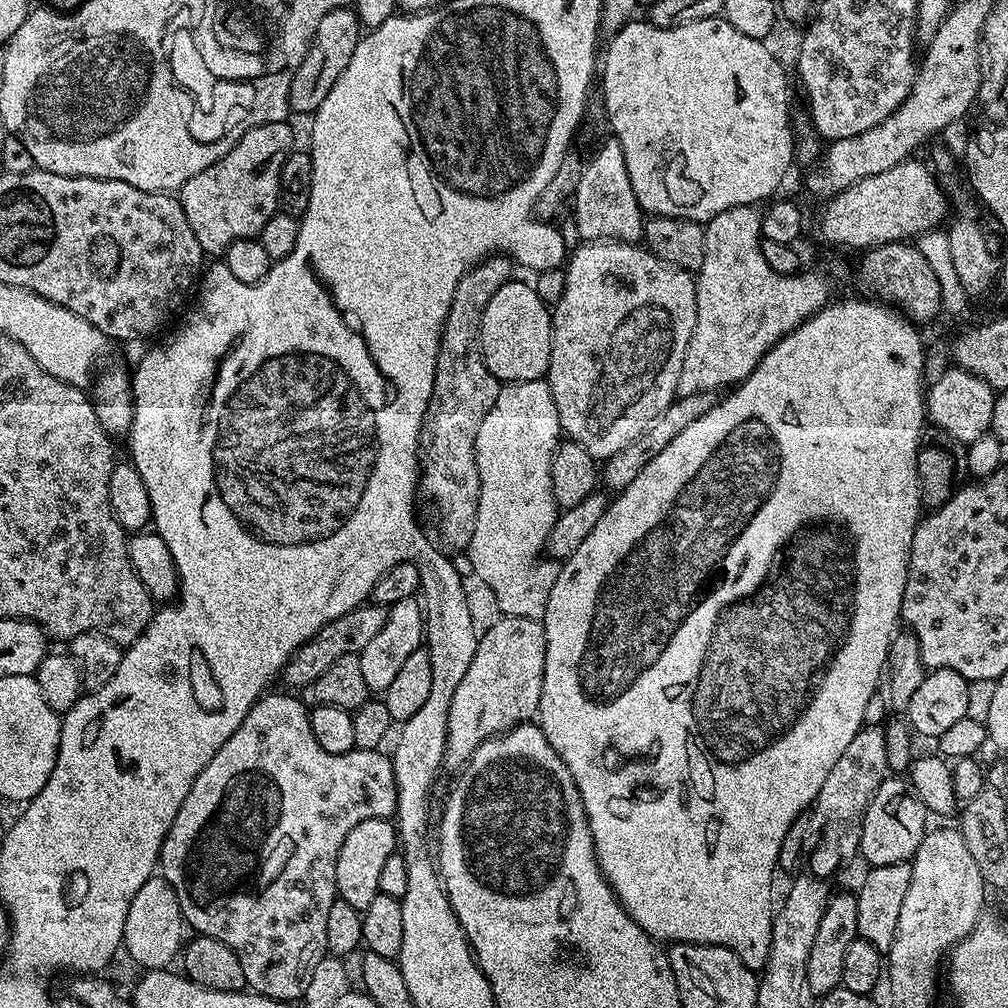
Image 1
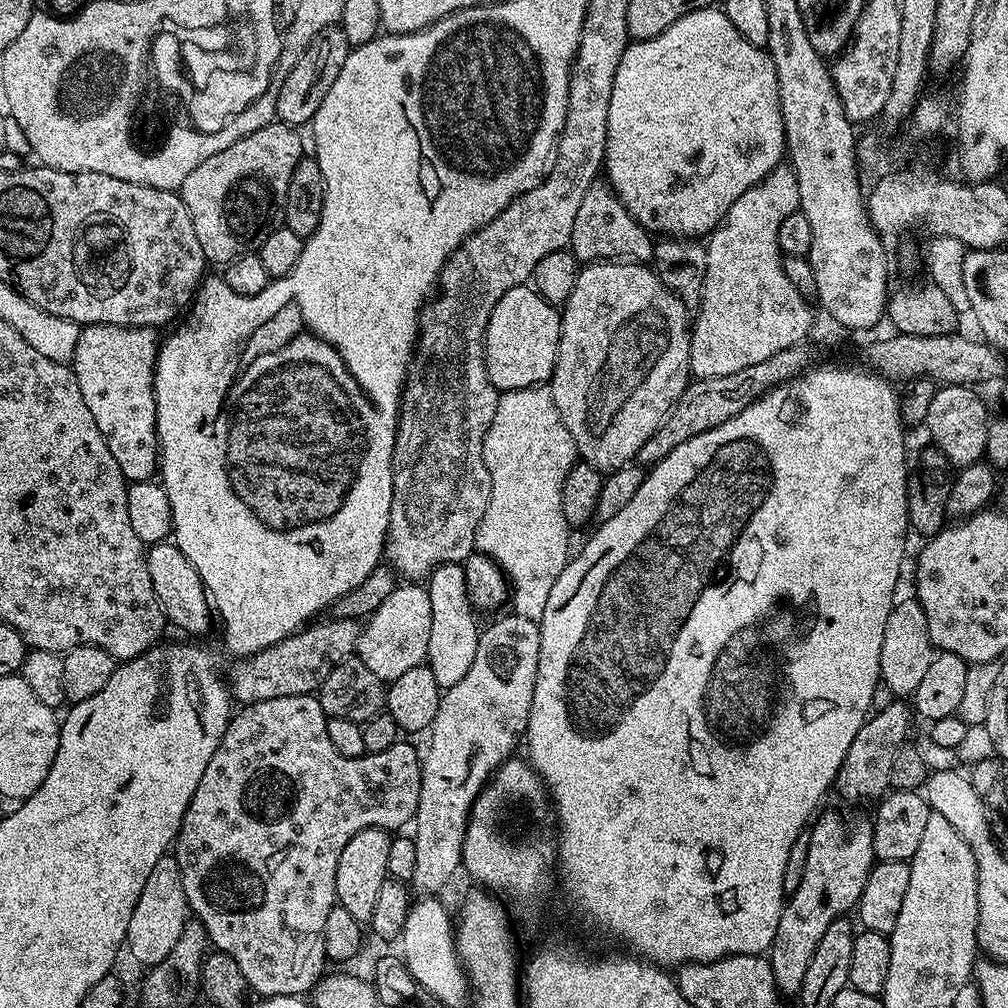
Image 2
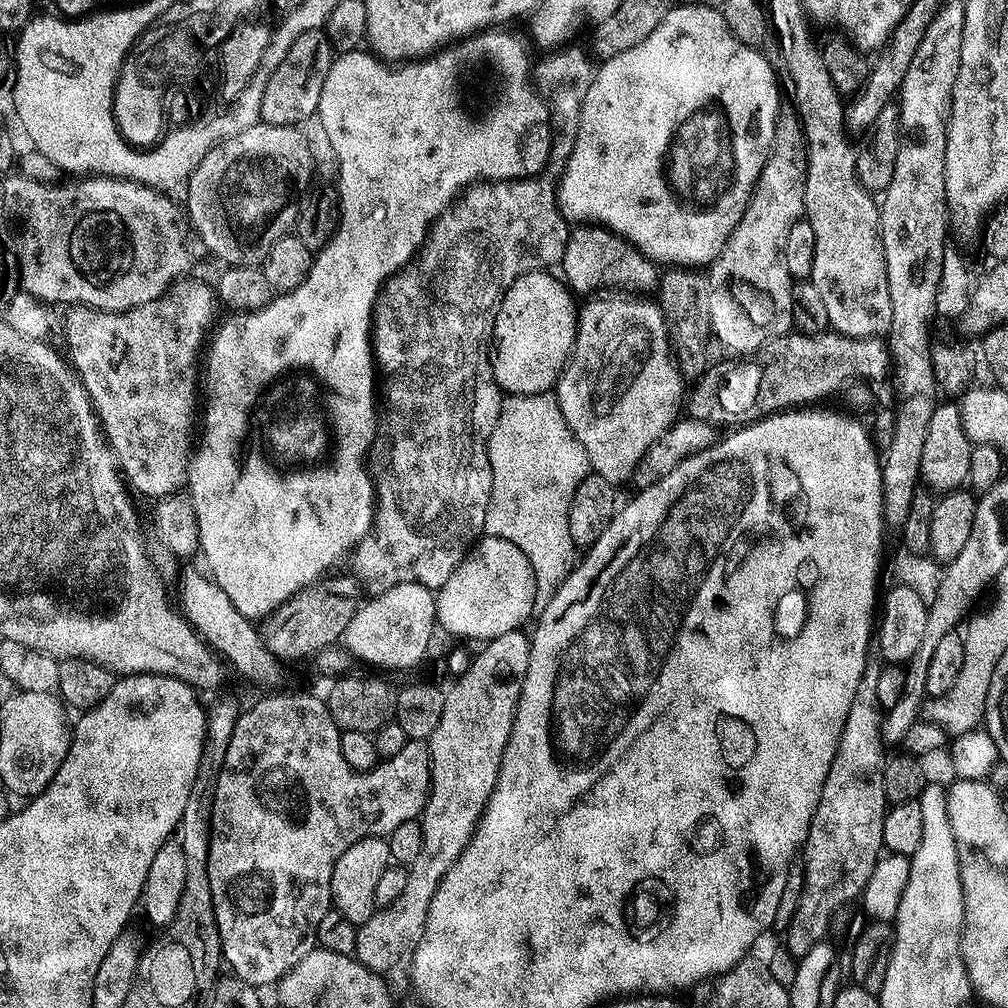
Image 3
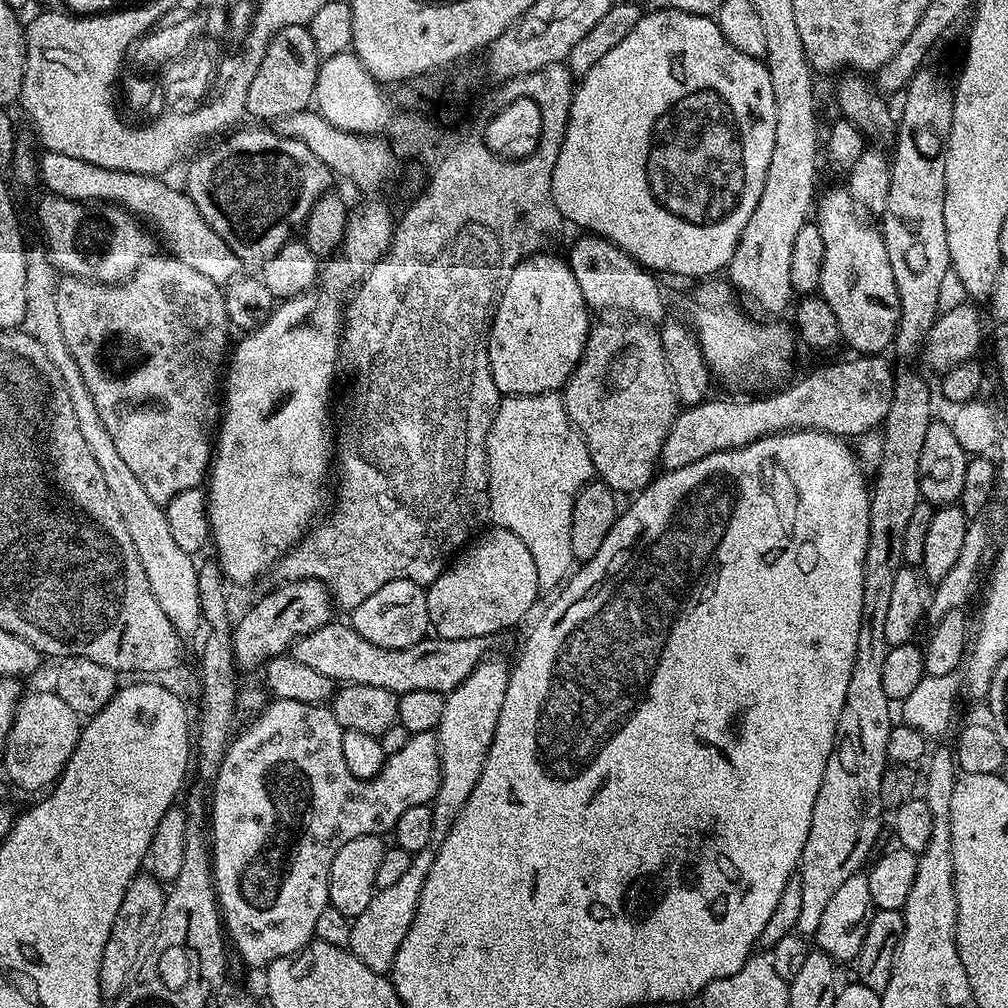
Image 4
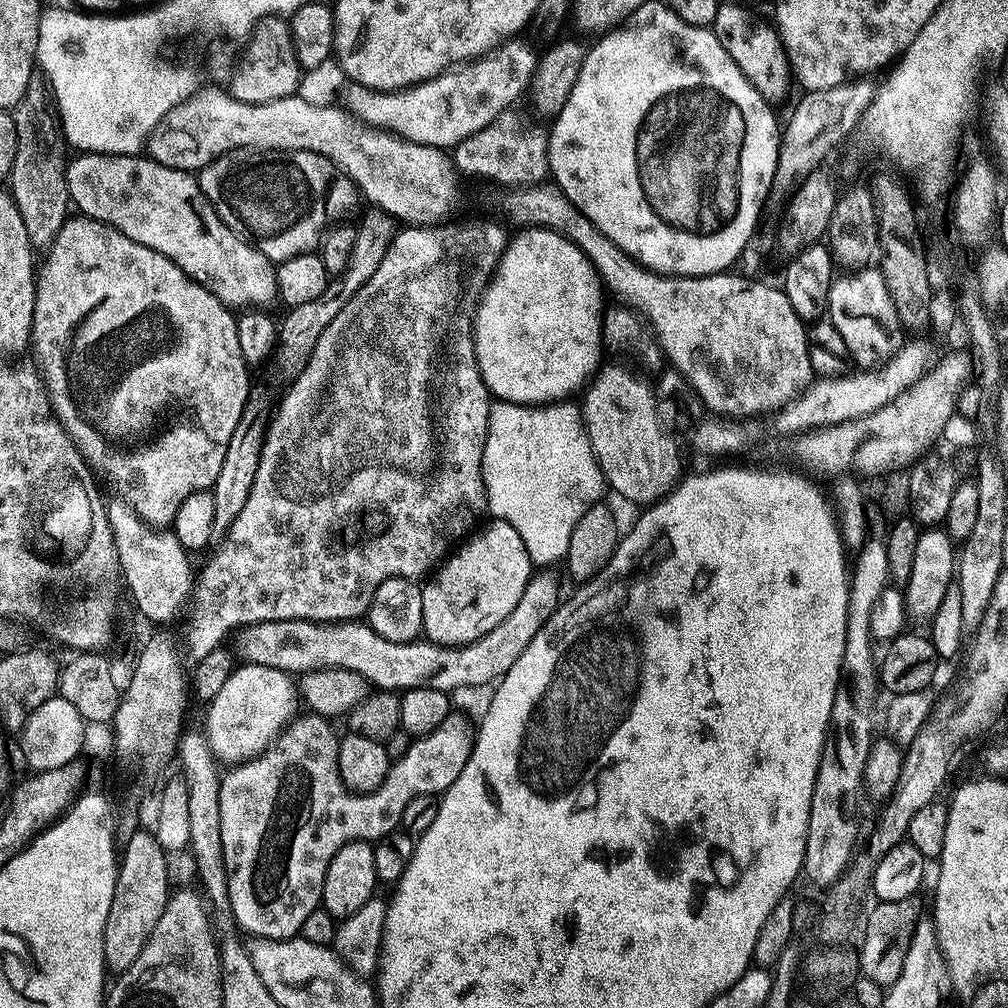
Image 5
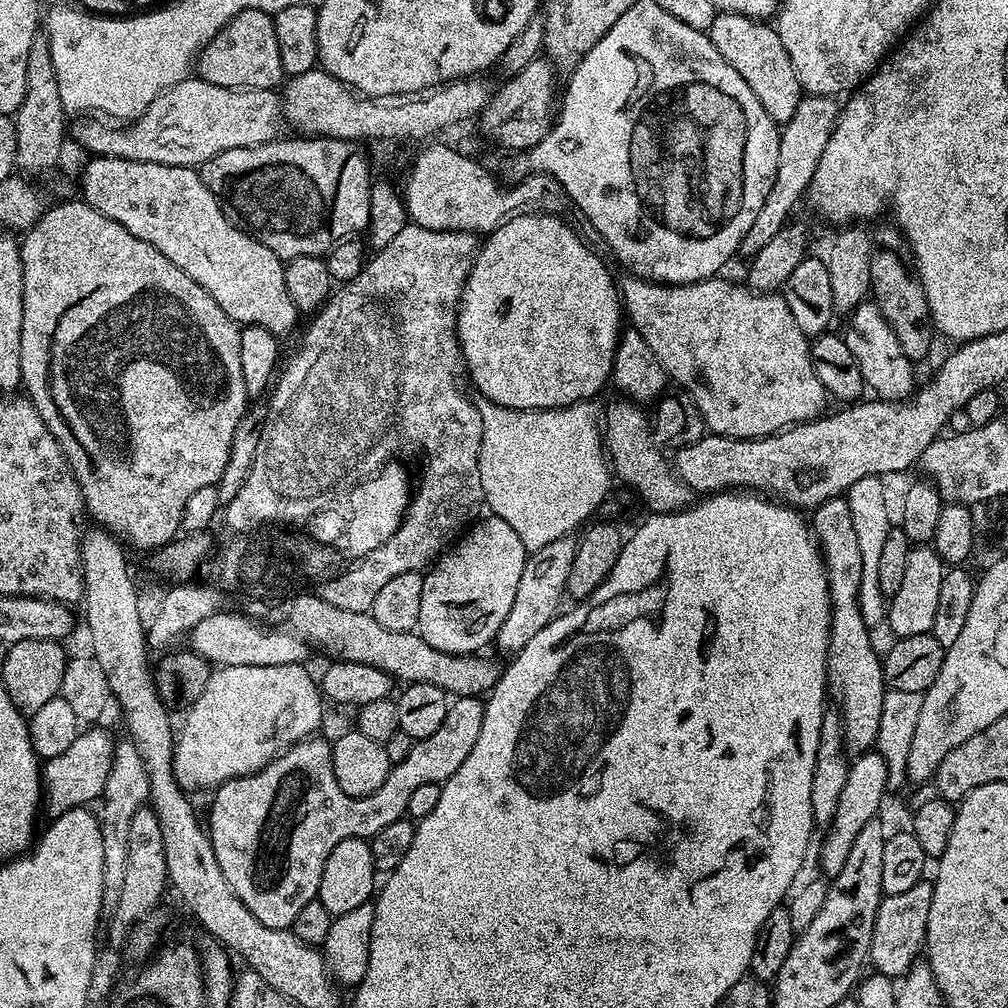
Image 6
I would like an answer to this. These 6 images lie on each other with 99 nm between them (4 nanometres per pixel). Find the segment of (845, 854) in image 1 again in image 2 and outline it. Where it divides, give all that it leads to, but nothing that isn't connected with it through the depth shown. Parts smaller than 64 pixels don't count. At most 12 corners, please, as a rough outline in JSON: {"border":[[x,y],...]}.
{"border":[[909,705],[869,715],[838,770],[842,799],[889,791],[909,739]]}

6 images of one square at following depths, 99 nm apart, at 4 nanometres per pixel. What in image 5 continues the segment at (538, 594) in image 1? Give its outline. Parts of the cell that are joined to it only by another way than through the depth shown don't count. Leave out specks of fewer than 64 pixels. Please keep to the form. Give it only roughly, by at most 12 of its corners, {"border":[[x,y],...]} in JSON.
{"border":[[579,407],[490,410],[488,512],[537,569],[606,492]]}

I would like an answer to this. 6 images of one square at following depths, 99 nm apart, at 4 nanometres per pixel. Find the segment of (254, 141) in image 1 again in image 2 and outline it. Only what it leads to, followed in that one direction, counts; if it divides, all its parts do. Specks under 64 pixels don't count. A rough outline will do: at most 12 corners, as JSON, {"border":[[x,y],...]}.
{"border":[[267,124],[178,191],[205,261],[256,252],[281,227],[306,152]]}

